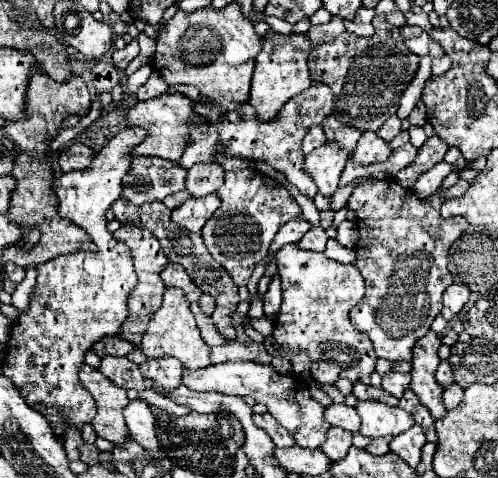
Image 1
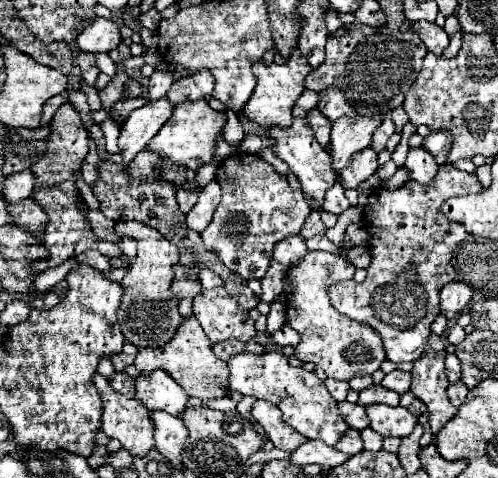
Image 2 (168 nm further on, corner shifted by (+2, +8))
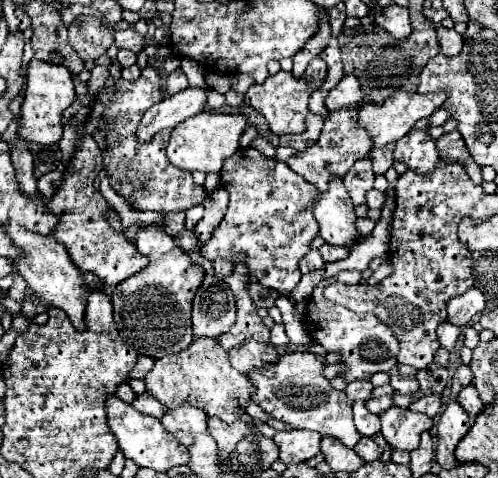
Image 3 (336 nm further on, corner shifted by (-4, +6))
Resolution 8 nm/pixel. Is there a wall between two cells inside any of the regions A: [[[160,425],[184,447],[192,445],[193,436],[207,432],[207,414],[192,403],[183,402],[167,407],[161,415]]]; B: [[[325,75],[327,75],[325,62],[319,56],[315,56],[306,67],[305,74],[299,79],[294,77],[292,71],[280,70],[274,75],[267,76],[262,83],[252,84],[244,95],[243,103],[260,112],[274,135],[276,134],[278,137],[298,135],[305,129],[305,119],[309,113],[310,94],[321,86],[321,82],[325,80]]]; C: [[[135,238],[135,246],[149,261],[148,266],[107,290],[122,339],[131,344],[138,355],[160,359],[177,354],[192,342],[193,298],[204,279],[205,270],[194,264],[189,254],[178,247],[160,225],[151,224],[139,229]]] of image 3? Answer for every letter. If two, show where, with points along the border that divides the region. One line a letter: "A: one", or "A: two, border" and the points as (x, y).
A: one
B: one
C: one

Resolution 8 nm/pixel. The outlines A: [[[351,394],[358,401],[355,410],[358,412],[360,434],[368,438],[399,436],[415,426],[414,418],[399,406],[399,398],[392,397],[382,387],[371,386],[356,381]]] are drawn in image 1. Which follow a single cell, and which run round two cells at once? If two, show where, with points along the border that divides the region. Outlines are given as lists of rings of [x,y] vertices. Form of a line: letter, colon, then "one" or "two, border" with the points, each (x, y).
A: two, border (359, 401), (372, 400), (398, 406)

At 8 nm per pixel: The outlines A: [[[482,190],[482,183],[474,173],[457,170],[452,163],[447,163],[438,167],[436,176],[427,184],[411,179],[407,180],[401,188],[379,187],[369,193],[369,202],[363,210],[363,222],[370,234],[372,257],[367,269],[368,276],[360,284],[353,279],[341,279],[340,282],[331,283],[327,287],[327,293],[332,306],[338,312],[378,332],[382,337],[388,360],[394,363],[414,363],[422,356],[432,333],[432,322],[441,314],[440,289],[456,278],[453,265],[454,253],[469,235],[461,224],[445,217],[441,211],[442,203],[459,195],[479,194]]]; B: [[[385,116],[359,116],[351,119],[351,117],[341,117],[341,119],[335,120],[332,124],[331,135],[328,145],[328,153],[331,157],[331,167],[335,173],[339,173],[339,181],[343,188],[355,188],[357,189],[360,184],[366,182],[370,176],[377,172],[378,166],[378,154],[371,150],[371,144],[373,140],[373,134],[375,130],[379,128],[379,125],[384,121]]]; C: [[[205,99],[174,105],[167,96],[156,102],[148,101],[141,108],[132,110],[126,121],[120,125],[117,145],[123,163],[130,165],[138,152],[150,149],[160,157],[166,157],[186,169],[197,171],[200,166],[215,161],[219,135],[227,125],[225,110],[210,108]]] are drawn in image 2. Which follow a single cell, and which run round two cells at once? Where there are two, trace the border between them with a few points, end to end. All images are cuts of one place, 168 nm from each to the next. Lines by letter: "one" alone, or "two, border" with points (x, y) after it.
A: one
B: two, border (370, 147), (365, 147), (358, 151), (339, 173)
C: two, border (175, 105), (171, 116), (151, 138), (147, 148)

